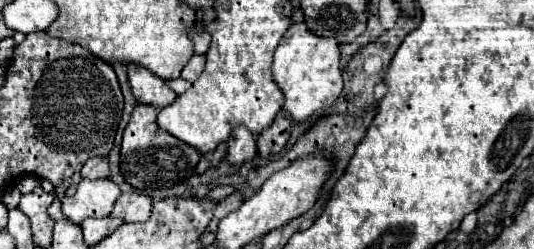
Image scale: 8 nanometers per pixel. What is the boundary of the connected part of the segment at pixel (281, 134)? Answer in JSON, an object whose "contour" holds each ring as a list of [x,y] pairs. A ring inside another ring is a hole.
{"contour":[[[281,110],[275,116],[273,124],[269,128],[265,128],[261,134],[257,134],[259,156],[263,156],[263,158],[277,156],[283,150],[283,146],[287,144],[287,140],[289,140],[291,124],[293,124],[293,120],[289,118],[289,114],[285,114],[285,110]]]}

